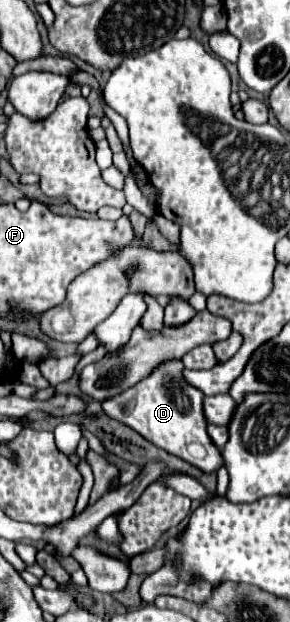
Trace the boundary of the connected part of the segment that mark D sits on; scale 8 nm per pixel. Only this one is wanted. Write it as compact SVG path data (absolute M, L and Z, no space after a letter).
M181 359L163 361L163 365L157 365L151 375L139 381L135 387L105 399L101 405L111 419L129 425L147 441L155 443L171 455L185 459L205 473L211 473L223 465L221 451L207 435L207 421L203 417L203 393L183 381Z

